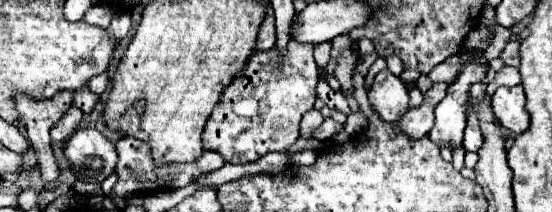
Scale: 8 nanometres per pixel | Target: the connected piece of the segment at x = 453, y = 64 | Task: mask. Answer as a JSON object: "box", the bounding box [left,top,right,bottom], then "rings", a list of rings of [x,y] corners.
{"box":[429,47,469,85],"rings":[[[463,47],[463,49],[459,51],[459,55],[453,55],[451,59],[443,61],[441,65],[437,65],[437,67],[429,73],[429,77],[433,79],[433,83],[449,83],[449,85],[451,85],[451,83],[457,79],[461,67],[463,67],[463,63],[461,63],[461,55],[467,53],[467,51],[469,51],[469,49]]]}

